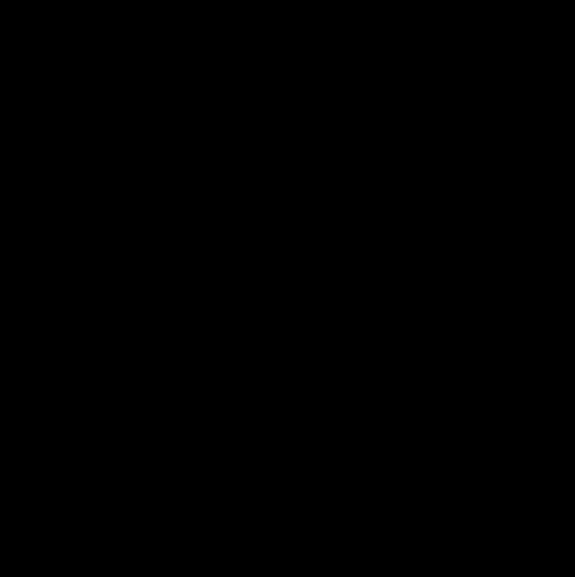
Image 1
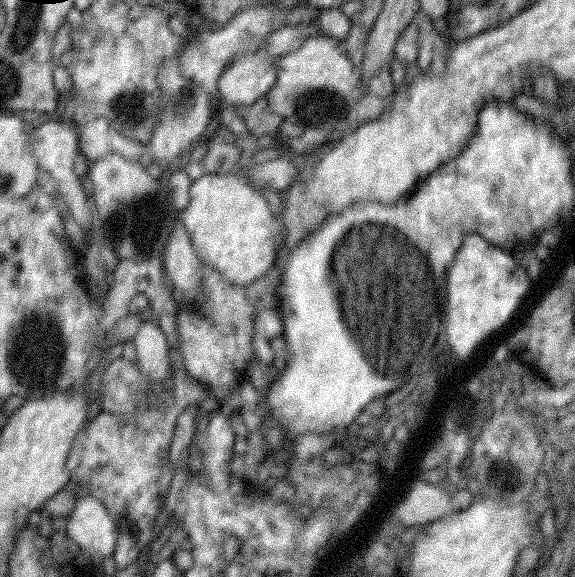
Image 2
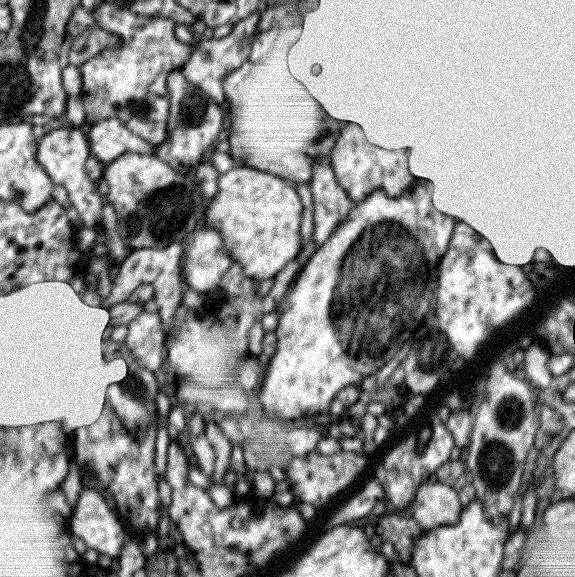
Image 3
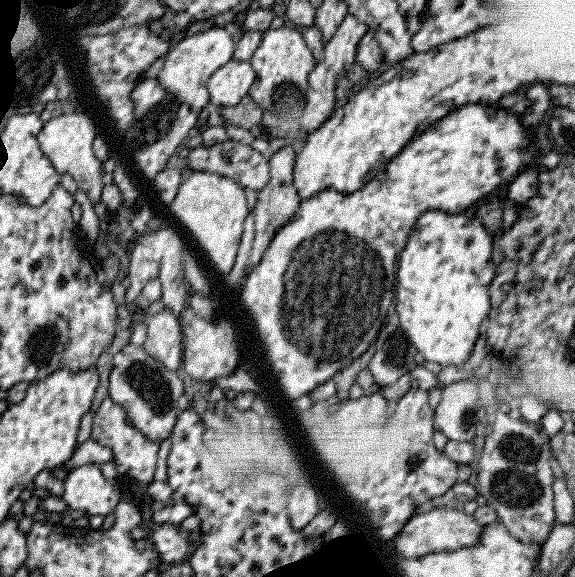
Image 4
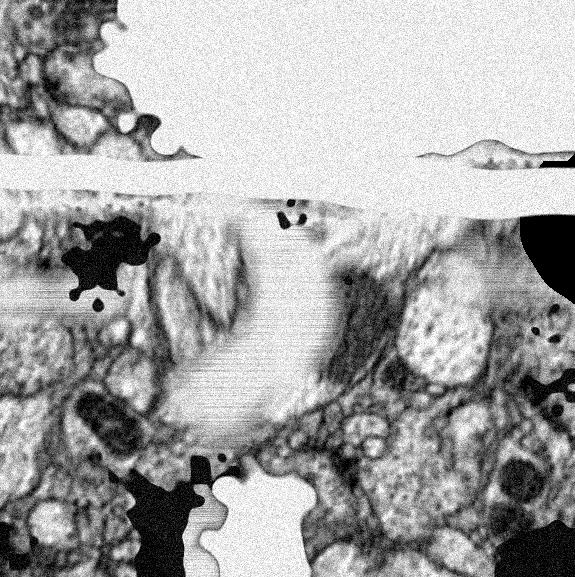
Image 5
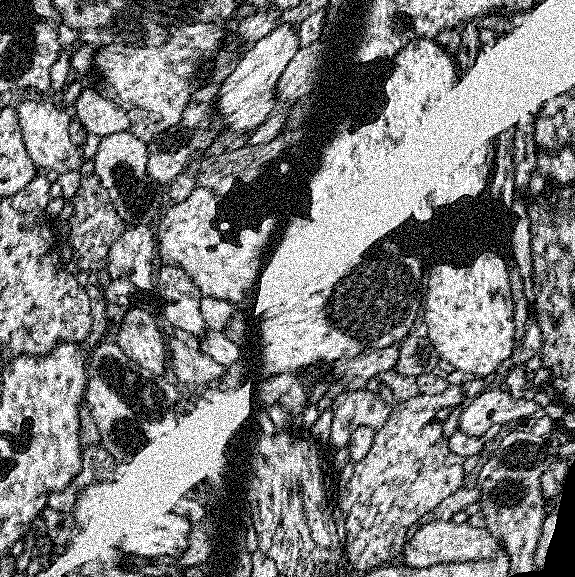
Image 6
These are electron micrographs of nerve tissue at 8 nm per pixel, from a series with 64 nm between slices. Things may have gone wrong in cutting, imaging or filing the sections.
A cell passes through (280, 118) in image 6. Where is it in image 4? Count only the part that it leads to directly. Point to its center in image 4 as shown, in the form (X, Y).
(216, 135)

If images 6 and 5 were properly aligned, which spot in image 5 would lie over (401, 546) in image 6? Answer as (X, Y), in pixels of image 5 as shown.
(432, 536)

